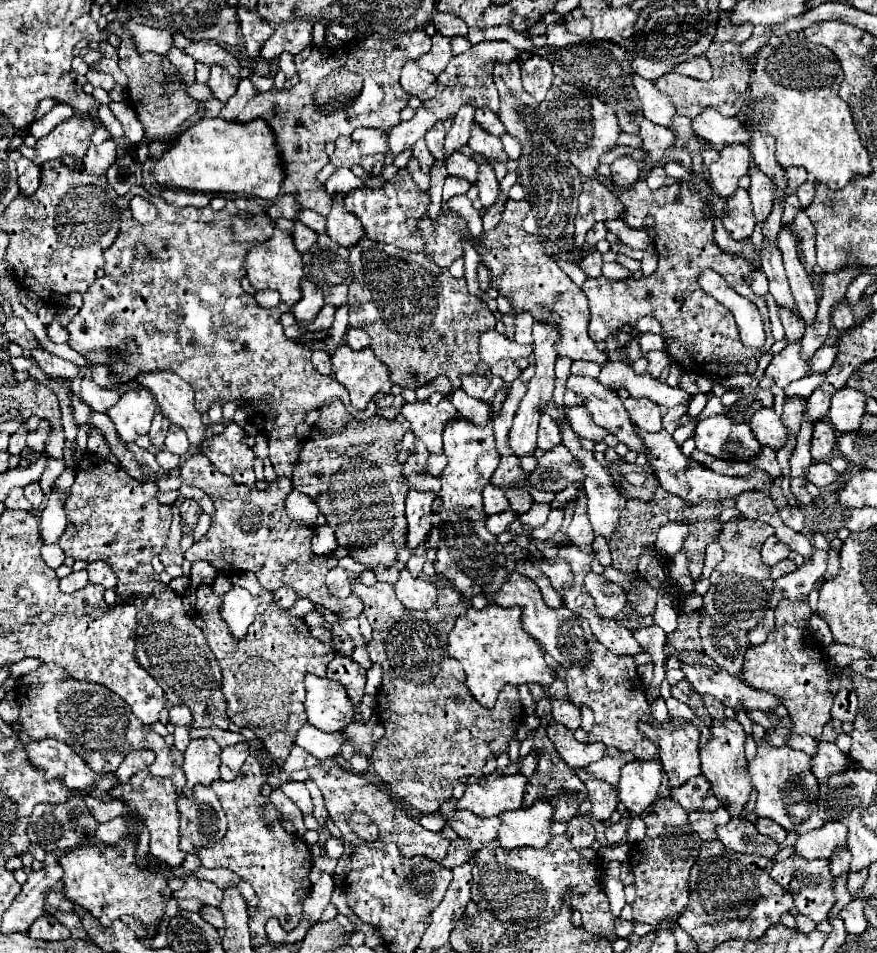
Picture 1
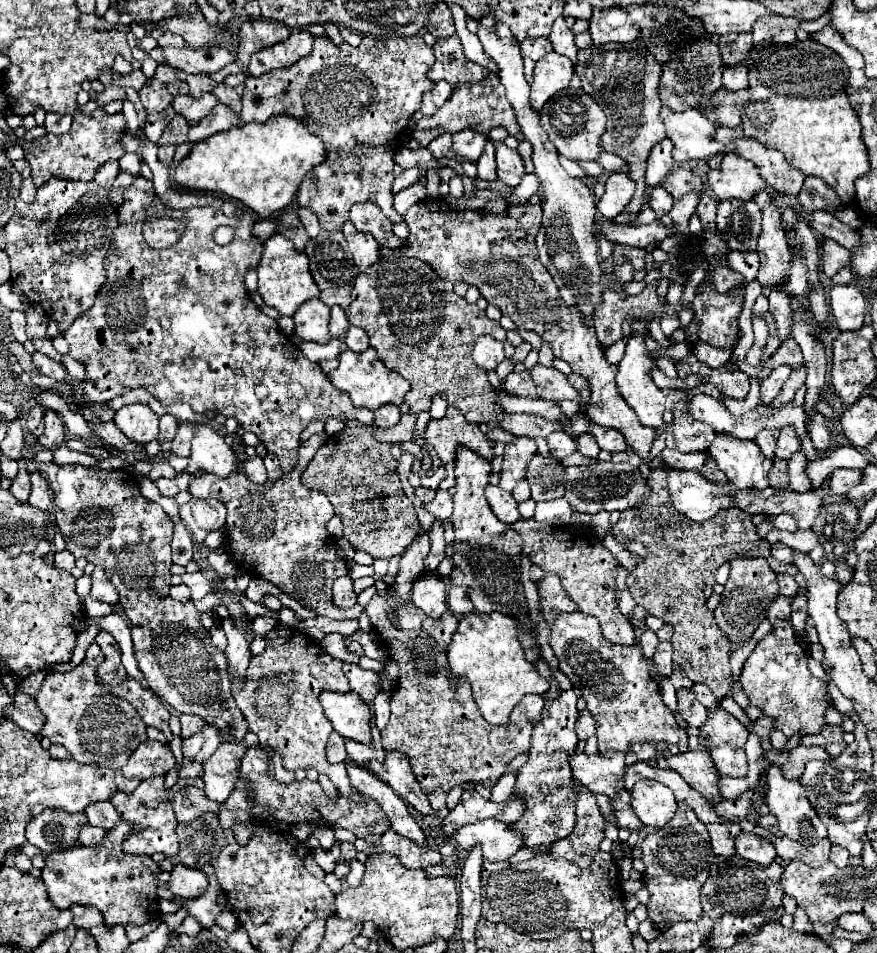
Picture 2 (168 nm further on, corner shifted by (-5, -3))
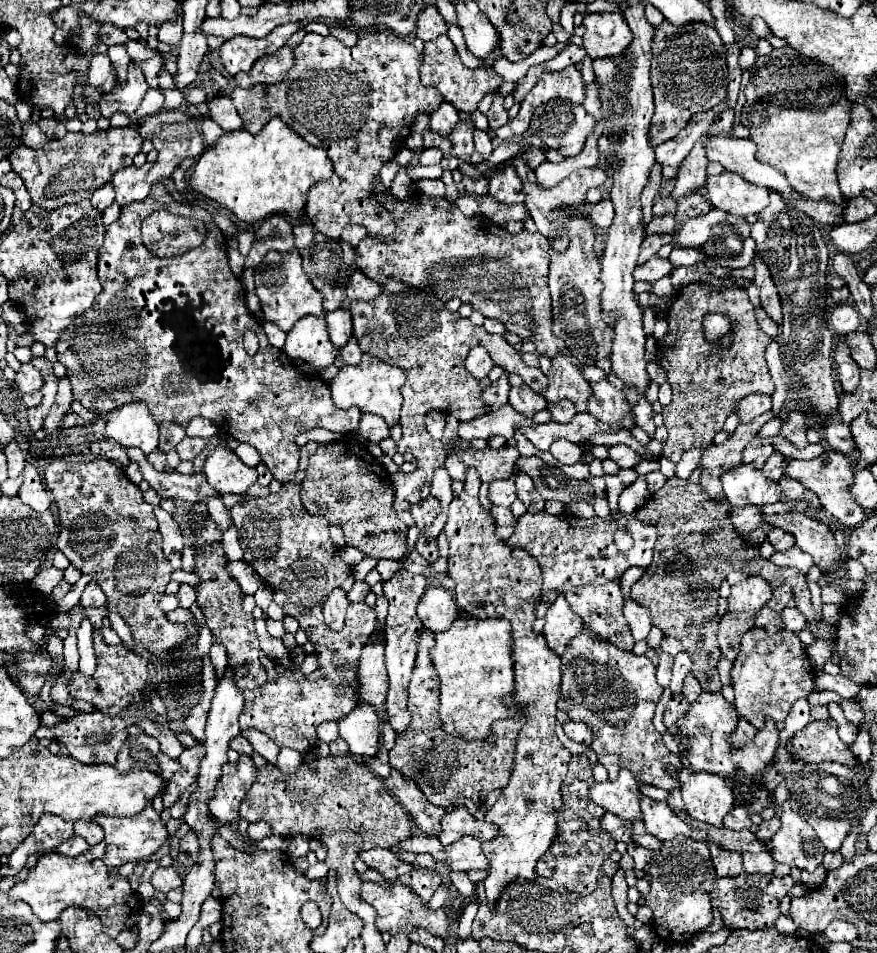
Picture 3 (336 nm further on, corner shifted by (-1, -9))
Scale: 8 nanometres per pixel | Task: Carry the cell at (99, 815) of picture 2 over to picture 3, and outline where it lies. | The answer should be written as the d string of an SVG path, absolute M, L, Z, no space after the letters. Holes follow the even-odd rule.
M76 820L76 822L74 822L74 834L82 836L90 846L100 844L100 842L104 840L104 830L102 830L98 824L94 824L92 820L90 820L90 822L86 822L86 820Z

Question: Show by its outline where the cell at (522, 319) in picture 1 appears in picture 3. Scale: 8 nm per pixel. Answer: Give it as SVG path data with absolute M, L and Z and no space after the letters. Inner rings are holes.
M502 372L502 376L484 390L486 406L490 406L492 410L498 410L500 406L504 406L508 402L508 390L510 390L508 372Z

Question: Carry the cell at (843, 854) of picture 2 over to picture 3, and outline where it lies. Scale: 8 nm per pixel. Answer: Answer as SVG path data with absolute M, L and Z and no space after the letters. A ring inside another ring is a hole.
M826 852L822 864L826 870L836 870L836 868L840 868L840 864L844 864L844 858L840 852Z

